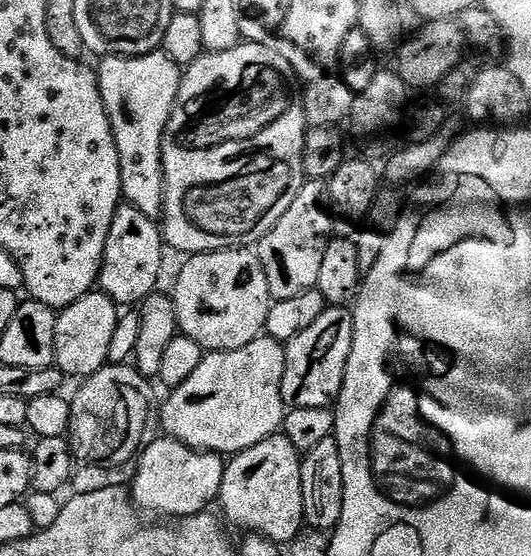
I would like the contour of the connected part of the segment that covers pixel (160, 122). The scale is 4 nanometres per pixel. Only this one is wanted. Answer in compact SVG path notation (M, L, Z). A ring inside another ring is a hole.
M165 50L143 56L104 56L97 63L100 98L120 154L123 201L140 210L140 214L158 220L162 215L162 135L182 81L183 69Z

